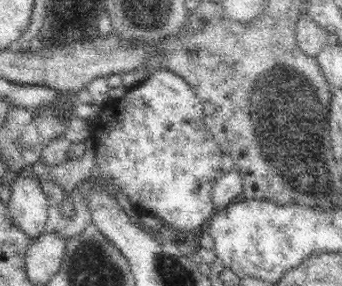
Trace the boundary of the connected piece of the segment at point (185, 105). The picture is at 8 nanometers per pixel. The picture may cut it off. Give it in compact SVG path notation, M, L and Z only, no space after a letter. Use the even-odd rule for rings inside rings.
M167 68L165 70L161 70L161 72L153 74L151 78L147 78L126 90L126 93L119 98L119 100L110 100L107 103L107 106L102 109L102 112L99 114L98 118L93 122L92 128L92 140L97 153L99 172L94 172L93 177L87 177L83 182L81 182L81 184L79 184L79 186L77 186L77 188L73 190L73 192L69 192L69 194L67 194L64 189L47 190L47 180L37 179L38 182L42 184L44 192L48 197L48 218L45 224L45 230L43 230L43 234L57 236L61 239L65 239L66 242L75 239L77 236L83 235L83 232L85 232L85 230L87 230L87 228L92 224L91 217L89 217L87 209L83 207L83 192L89 188L89 184L91 184L91 182L95 182L96 176L99 175L107 176L107 180L113 180L115 185L119 187L119 190L124 190L124 192L129 196L132 205L140 214L149 215L153 213L155 215L159 215L159 217L161 217L163 220L163 223L175 229L179 234L195 231L206 221L209 222L209 220L213 217L213 209L211 209L211 204L213 203L211 203L209 196L211 196L211 192L213 192L216 181L222 175L220 167L222 166L221 162L223 160L223 155L221 151L219 151L216 140L213 140L213 137L209 134L209 132L204 129L203 101L199 99L197 93L195 93L195 89L193 89L193 85L189 84L189 81L185 81L185 79L179 76L179 74ZM66 200L69 201L69 204L71 204L71 216L69 216L69 218L67 218L67 216L65 216L65 214L62 212L62 205Z

